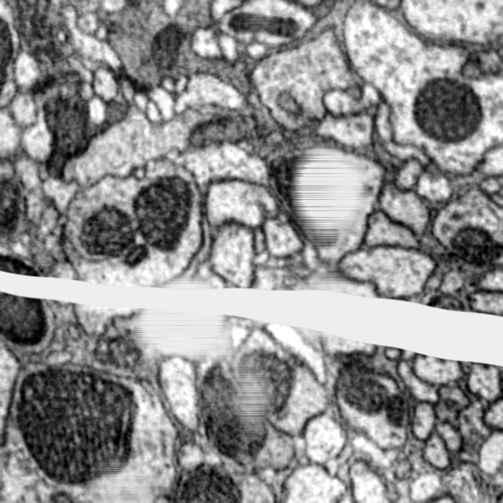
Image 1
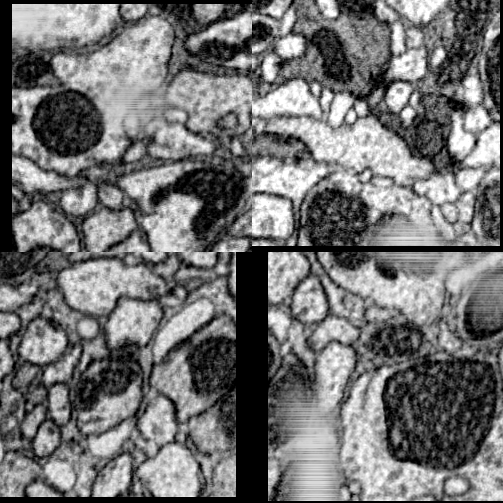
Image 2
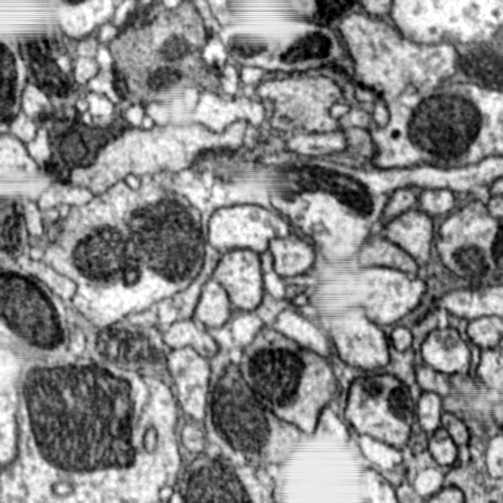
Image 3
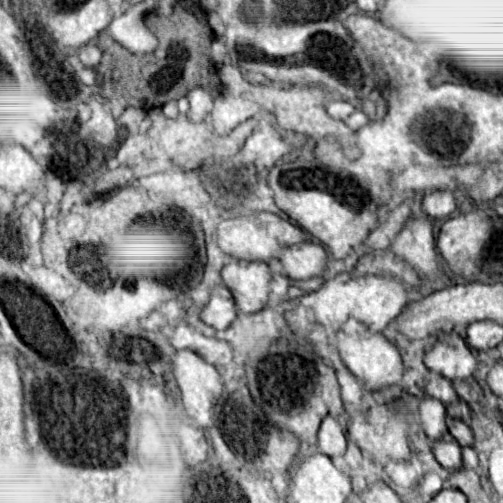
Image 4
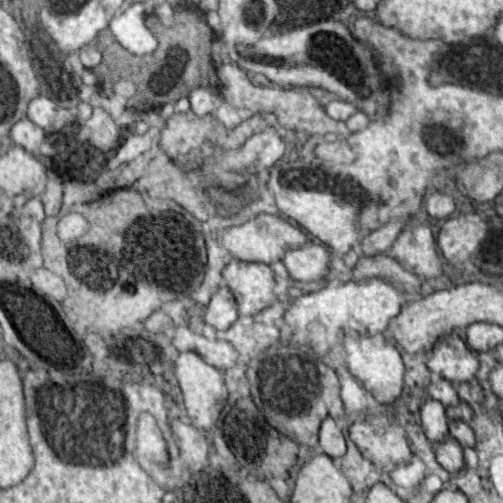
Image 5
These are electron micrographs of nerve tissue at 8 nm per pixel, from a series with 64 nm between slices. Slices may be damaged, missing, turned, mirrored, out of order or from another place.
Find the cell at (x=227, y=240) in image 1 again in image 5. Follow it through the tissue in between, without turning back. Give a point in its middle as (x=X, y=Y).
(x=254, y=286)

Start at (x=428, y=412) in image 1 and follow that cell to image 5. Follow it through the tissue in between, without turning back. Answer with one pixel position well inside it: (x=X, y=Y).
(x=435, y=422)

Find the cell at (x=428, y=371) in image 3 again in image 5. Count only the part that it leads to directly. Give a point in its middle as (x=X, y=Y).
(x=442, y=391)

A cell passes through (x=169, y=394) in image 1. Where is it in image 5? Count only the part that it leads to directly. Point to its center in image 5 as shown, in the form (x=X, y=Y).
(x=206, y=394)

